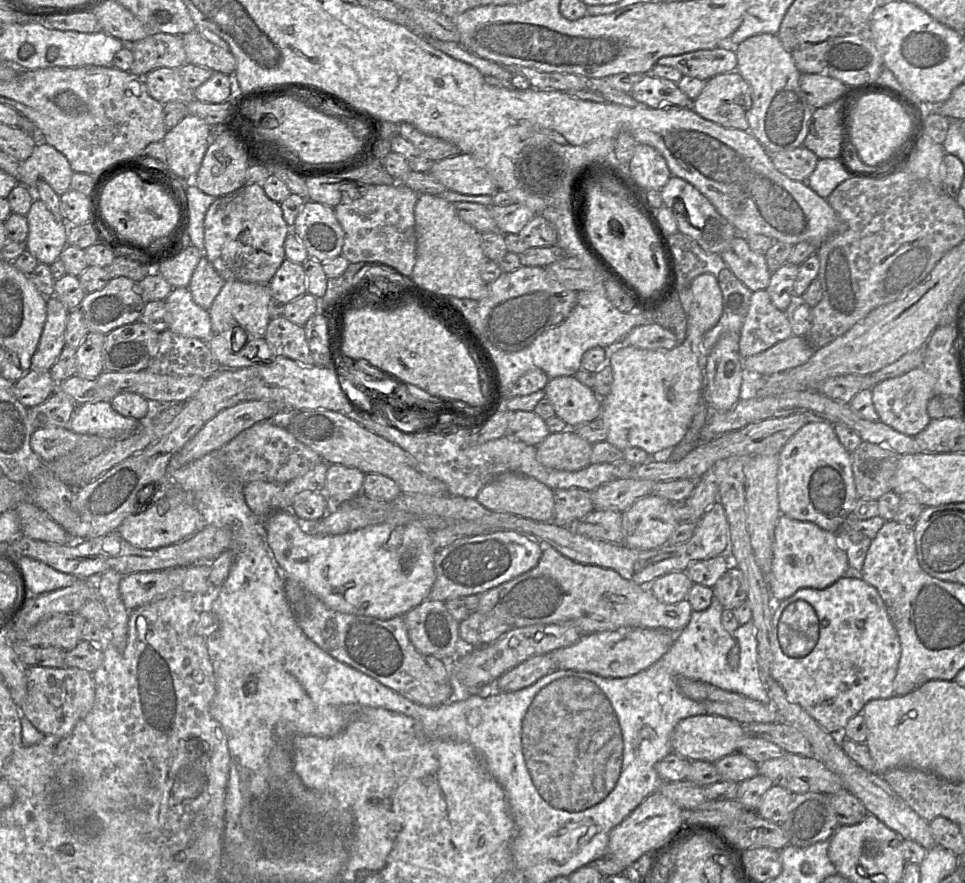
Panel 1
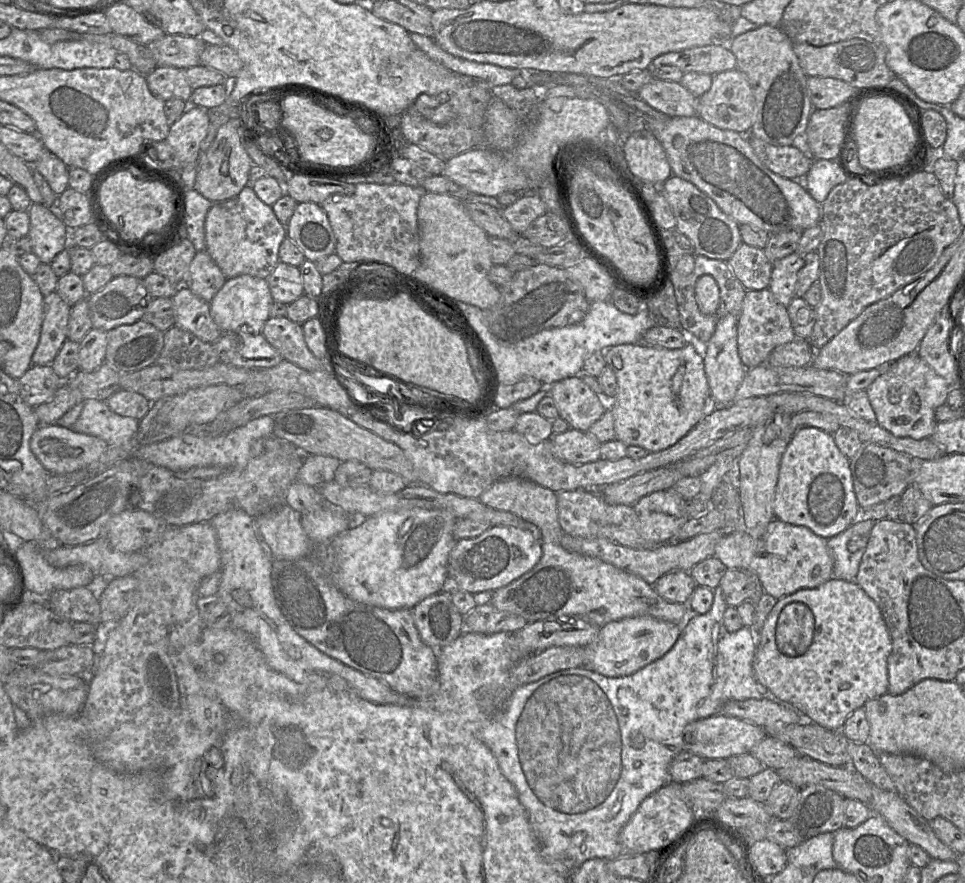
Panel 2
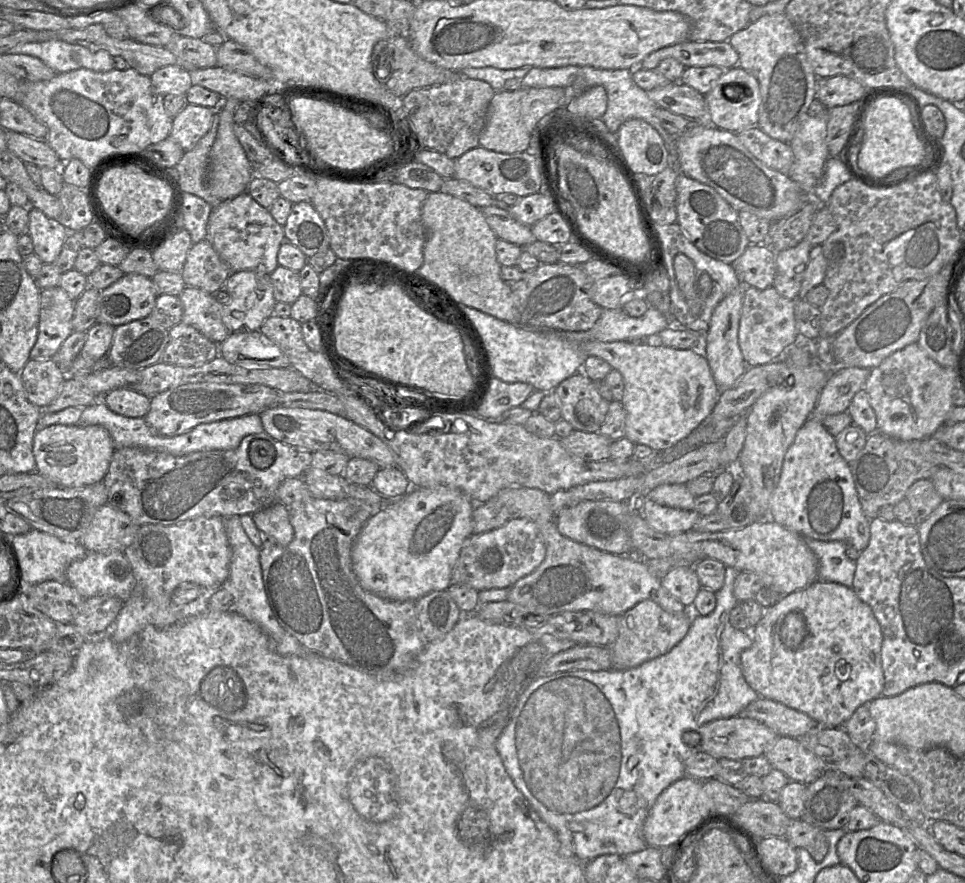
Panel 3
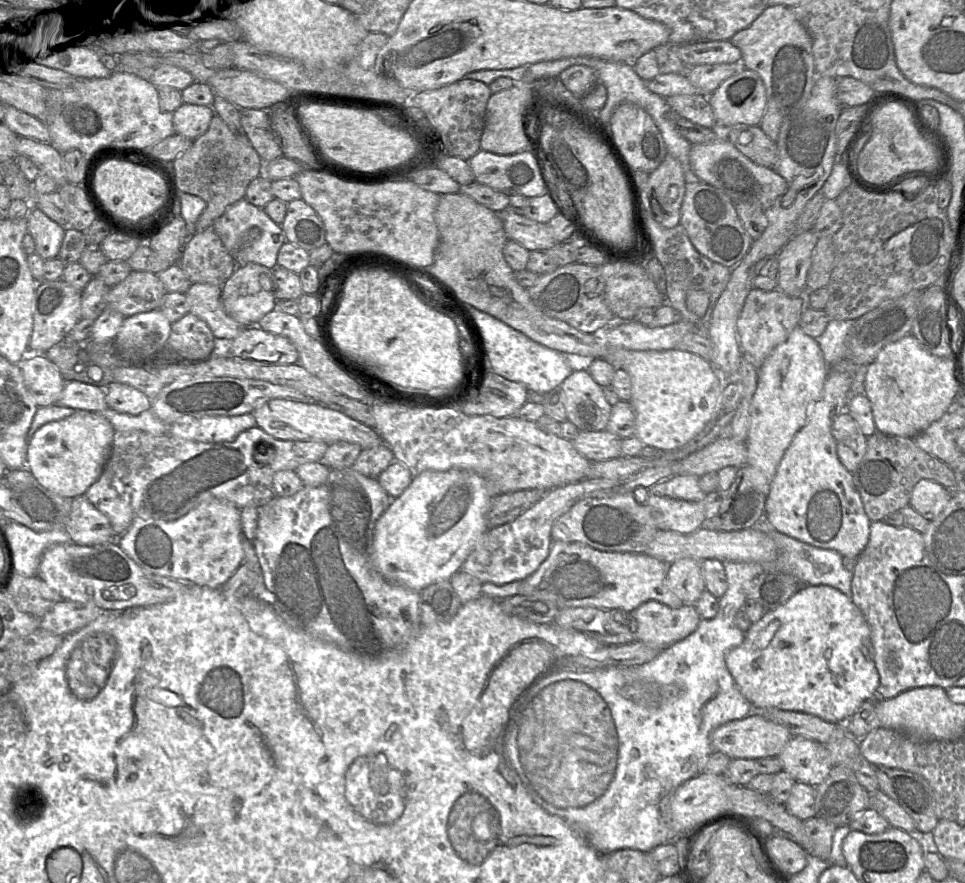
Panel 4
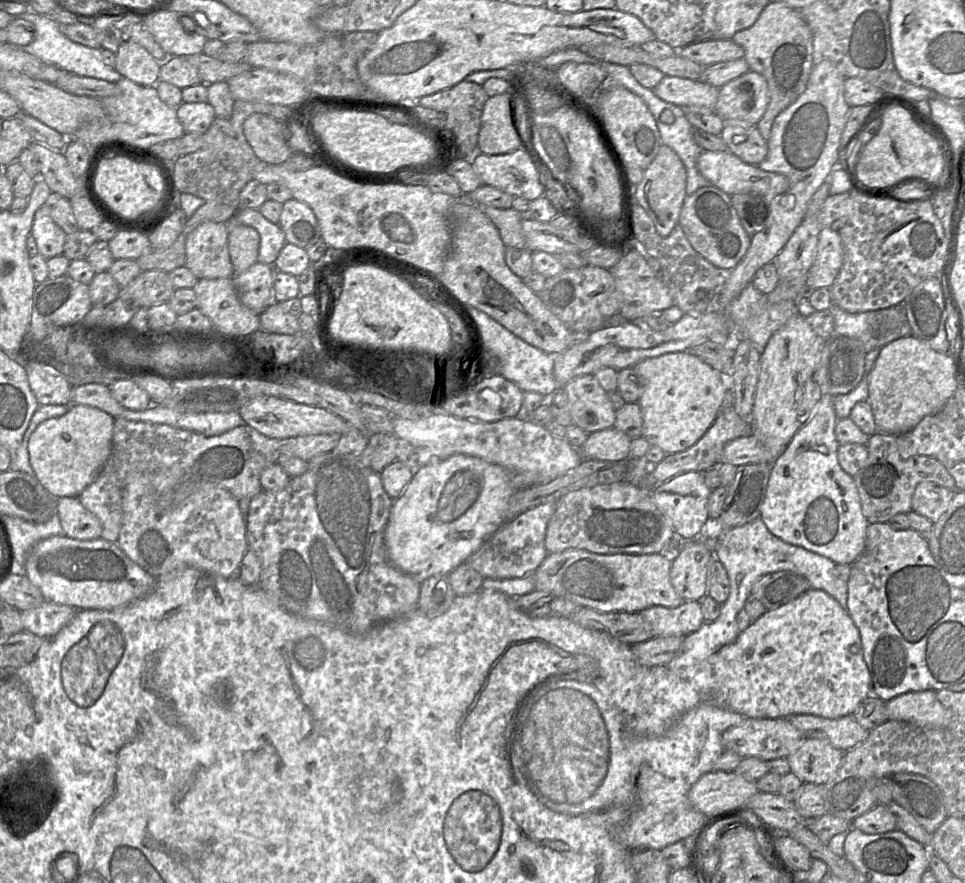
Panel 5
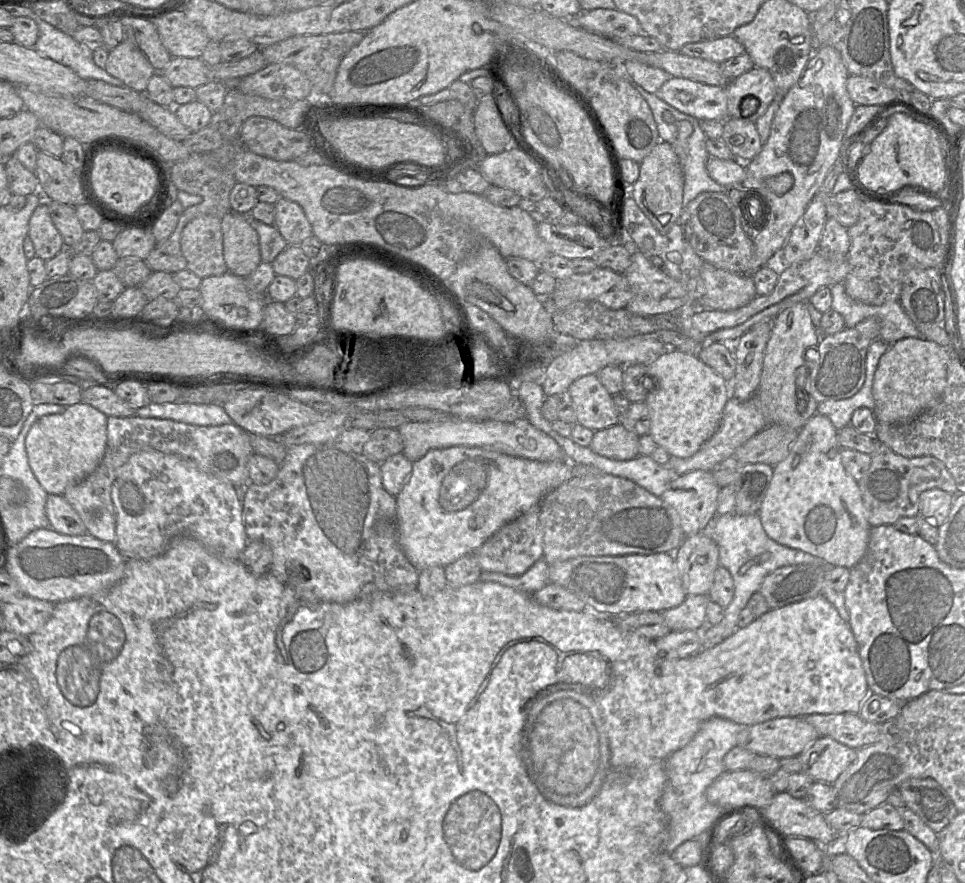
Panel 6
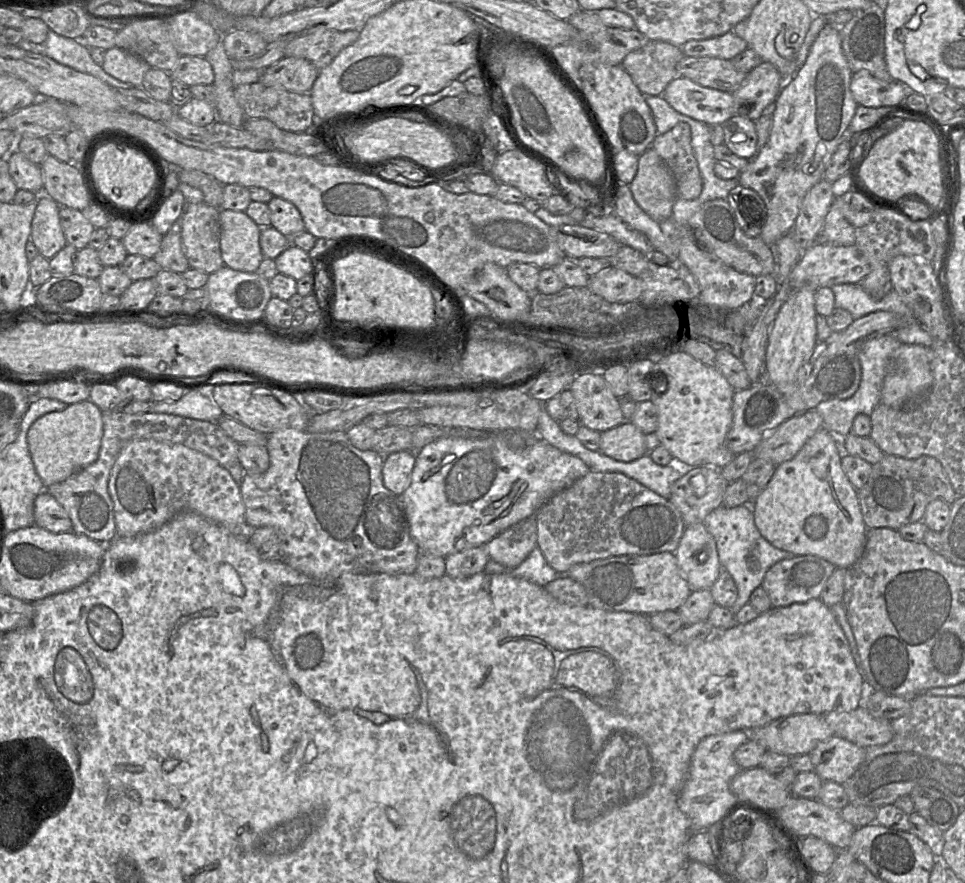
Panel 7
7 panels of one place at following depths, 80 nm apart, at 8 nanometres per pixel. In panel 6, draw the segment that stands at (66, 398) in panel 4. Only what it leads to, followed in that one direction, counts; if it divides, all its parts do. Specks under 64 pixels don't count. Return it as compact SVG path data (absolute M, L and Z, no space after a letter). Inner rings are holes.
M95 385L82 389L81 402L96 408L107 417L129 417L136 414L137 409L117 396L114 388Z

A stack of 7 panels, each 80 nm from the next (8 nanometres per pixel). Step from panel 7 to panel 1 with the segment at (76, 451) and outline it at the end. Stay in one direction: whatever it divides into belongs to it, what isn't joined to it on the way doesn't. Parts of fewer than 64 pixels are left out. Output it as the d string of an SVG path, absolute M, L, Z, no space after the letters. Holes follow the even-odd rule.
M66 427L37 428L31 435L32 450L44 461L52 462L72 452L80 435Z

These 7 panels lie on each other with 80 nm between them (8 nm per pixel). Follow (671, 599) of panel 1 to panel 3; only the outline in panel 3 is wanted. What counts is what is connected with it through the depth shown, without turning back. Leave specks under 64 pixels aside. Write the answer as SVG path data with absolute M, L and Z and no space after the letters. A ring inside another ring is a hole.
M694 566L675 567L661 576L662 587L690 609L701 589Z

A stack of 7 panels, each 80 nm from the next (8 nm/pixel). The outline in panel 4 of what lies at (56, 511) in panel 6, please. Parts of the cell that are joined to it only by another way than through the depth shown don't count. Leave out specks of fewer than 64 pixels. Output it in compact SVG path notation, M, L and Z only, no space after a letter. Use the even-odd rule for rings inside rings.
M84 495L73 498L65 530L73 543L93 546L117 541L108 517Z

